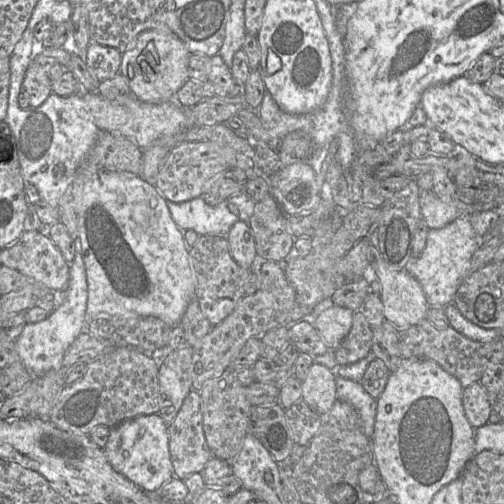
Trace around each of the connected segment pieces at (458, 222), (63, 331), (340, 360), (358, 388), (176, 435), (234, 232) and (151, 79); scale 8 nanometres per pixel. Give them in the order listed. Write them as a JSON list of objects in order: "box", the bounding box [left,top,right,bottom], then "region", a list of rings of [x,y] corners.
[{"box":[405,215,500,340],"region":[[[460,215],[442,228],[428,229],[424,250],[411,258],[405,270],[420,283],[430,308],[444,308],[452,328],[471,340],[498,340],[500,329],[486,329],[474,324],[453,304],[460,284],[469,274],[470,260],[479,246],[480,237],[474,231],[470,217]]]},{"box":[14,243,87,376],"region":[[[78,243],[74,260],[70,264],[69,282],[65,290],[63,303],[43,321],[27,323],[19,337],[14,341],[20,361],[33,376],[42,376],[58,368],[70,345],[86,330],[85,313],[87,298],[87,276]]]},{"box":[334,311,372,366],"region":[[[355,311],[349,333],[338,348],[334,350],[338,366],[355,363],[365,358],[371,352],[372,331],[365,316],[361,312]]]},{"box":[335,374,377,437],"region":[[[335,374],[337,399],[349,403],[357,411],[360,429],[368,437],[374,433],[377,401],[371,397],[360,382],[344,379]]]},{"box":[167,391,213,480],"region":[[[199,391],[188,393],[176,418],[167,428],[174,476],[185,480],[194,473],[201,473],[213,455],[204,433]]]},{"box":[226,220,257,268],"region":[[[241,220],[234,223],[226,239],[235,262],[242,268],[251,268],[257,252],[254,236],[248,223]]]},{"box":[120,28,190,103],"region":[[[159,28],[146,30],[122,52],[120,73],[140,101],[161,103],[174,100],[178,90],[190,79],[188,74],[190,54],[184,42],[171,31]]]}]

